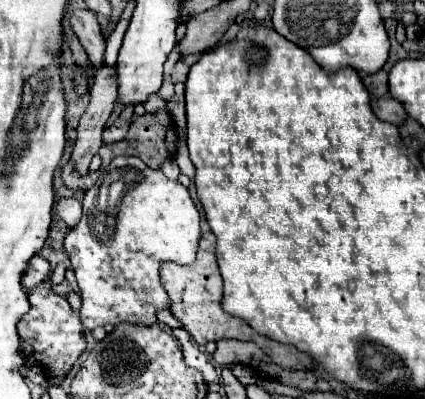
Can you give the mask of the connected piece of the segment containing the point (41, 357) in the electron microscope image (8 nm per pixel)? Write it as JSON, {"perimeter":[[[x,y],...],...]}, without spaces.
{"perimeter":[[[38,285],[28,293],[30,311],[18,321],[18,337],[22,345],[24,359],[46,371],[48,381],[68,375],[78,357],[86,351],[84,327],[80,323],[80,313],[74,311],[66,297],[54,293],[48,285]]]}

